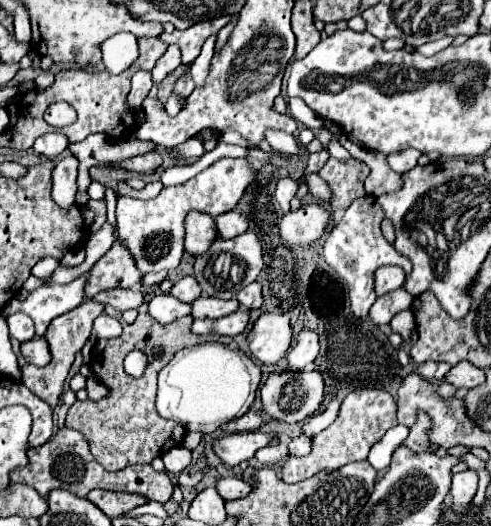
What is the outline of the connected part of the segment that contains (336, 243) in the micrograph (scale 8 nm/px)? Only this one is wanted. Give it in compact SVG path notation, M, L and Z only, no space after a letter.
M362 196L346 208L342 222L338 222L330 230L330 234L324 242L324 258L338 272L338 276L342 276L342 280L348 282L352 312L358 318L368 316L370 306L377 298L374 290L374 272L378 270L378 266L384 266L384 264L401 266L406 277L410 276L410 272L412 272L410 260L406 260L400 252L396 252L396 248L382 236L382 230L380 230L382 218L384 218L384 212L382 212L380 204L376 202L376 198Z

